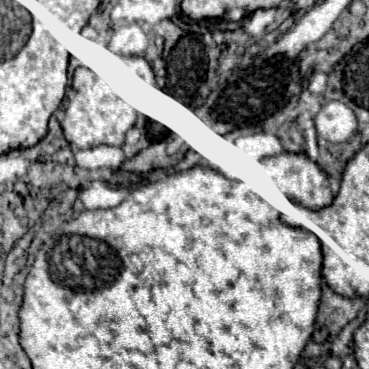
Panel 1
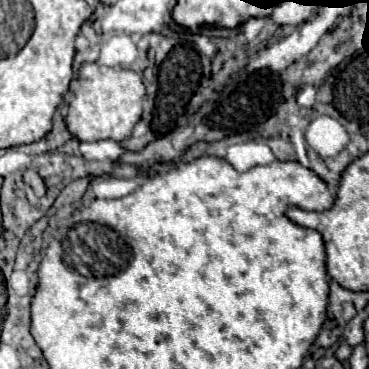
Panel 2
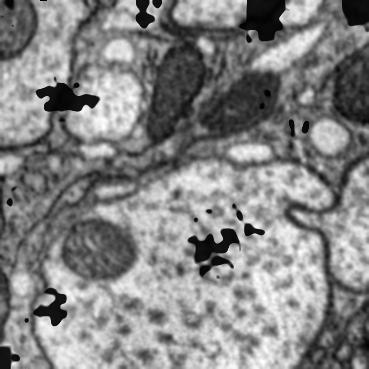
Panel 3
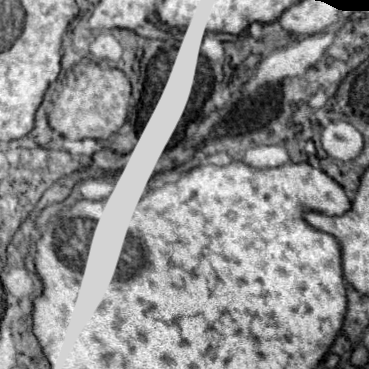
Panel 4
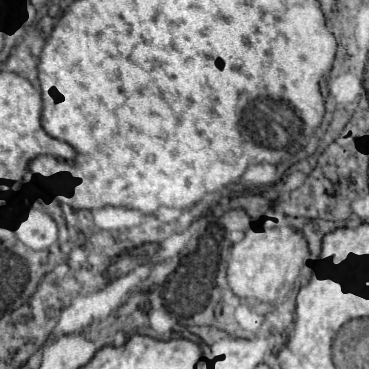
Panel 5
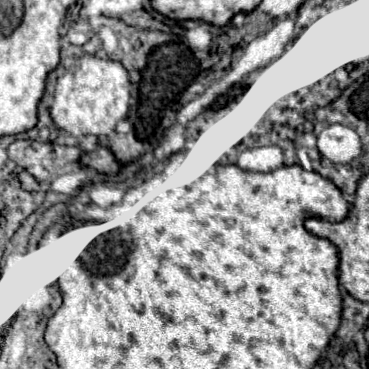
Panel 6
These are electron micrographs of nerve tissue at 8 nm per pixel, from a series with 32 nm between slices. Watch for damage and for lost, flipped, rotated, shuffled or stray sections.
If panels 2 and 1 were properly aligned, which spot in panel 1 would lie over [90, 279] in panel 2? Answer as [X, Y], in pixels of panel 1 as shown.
[80, 291]

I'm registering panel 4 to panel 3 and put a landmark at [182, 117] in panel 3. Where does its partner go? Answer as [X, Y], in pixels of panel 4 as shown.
[195, 121]

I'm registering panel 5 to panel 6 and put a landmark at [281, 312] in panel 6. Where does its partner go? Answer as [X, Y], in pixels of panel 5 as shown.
[97, 64]

